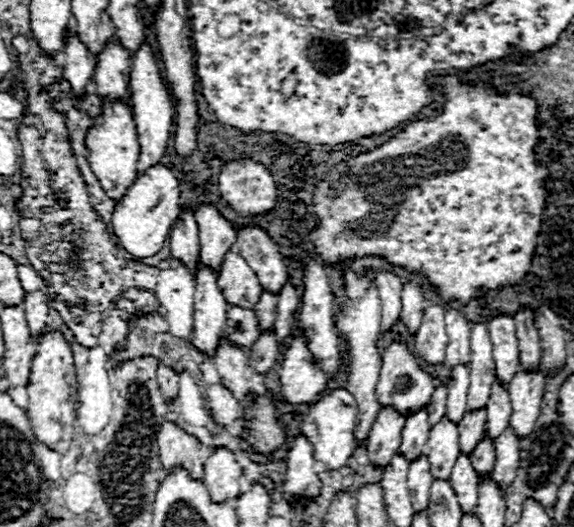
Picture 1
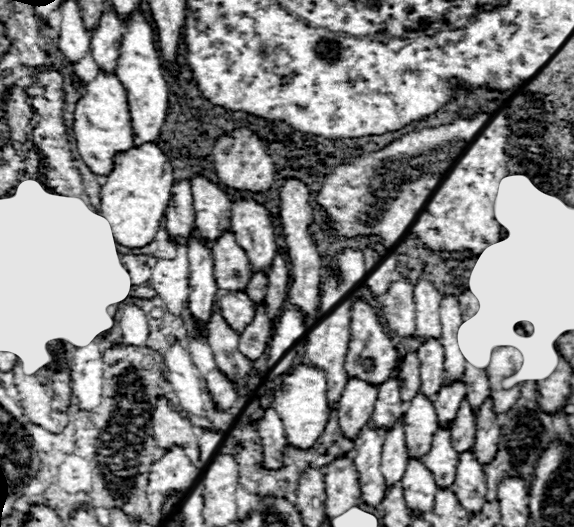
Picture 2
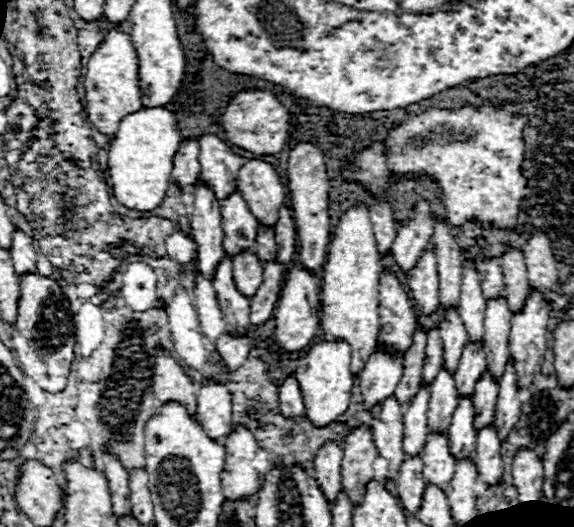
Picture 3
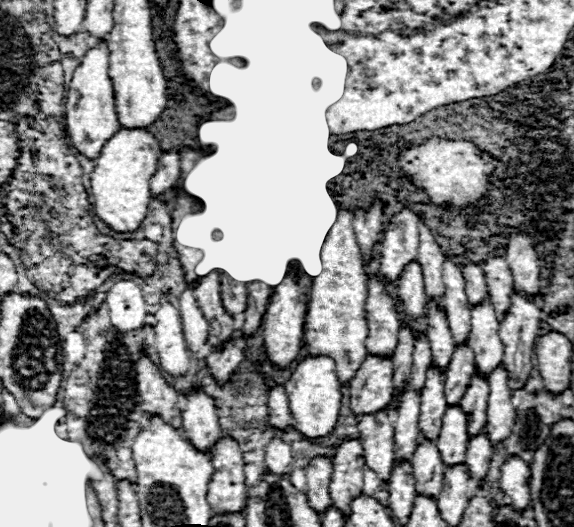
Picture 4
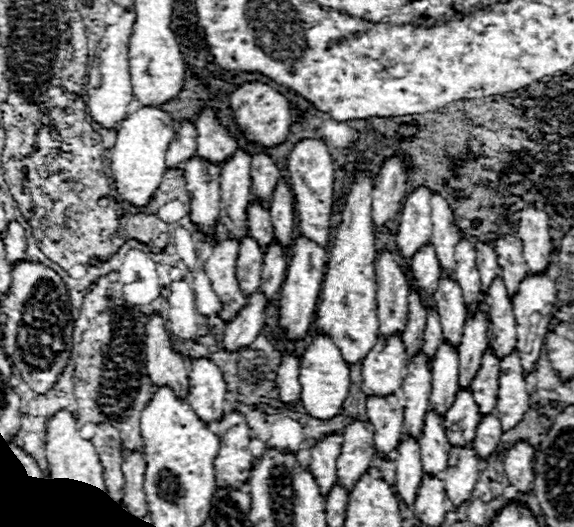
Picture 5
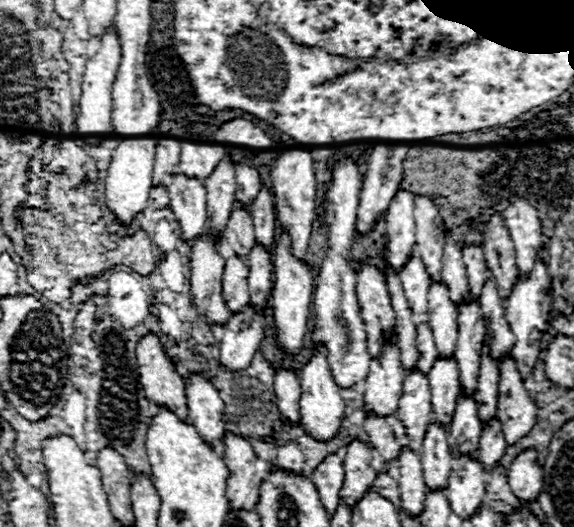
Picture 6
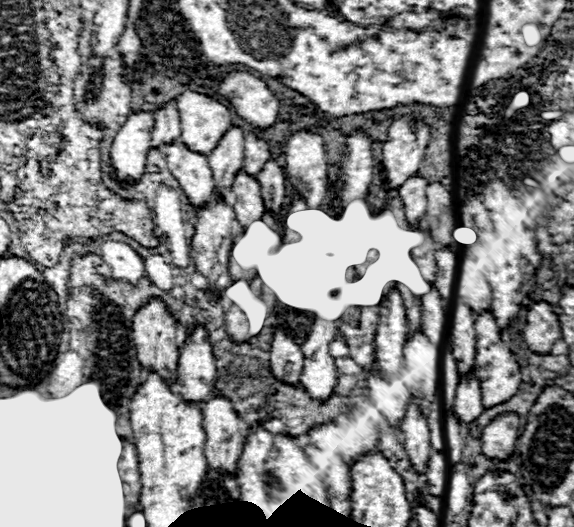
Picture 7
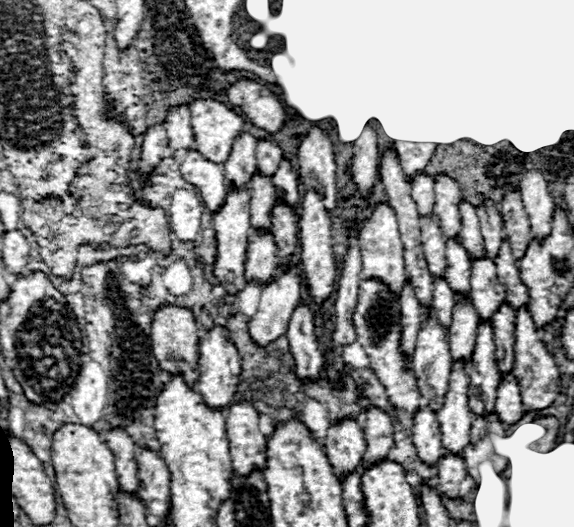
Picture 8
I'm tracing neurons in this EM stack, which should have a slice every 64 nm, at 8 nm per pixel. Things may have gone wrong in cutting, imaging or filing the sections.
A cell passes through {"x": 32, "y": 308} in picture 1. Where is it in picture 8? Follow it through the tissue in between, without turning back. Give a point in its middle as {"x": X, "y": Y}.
{"x": 15, "y": 249}

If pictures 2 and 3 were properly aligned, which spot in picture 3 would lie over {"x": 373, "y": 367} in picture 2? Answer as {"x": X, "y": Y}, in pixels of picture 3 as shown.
{"x": 395, "y": 353}

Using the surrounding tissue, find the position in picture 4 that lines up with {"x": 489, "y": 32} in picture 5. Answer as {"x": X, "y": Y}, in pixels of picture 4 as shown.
{"x": 467, "y": 39}

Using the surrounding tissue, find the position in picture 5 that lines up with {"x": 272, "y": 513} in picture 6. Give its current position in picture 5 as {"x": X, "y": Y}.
{"x": 262, "y": 479}

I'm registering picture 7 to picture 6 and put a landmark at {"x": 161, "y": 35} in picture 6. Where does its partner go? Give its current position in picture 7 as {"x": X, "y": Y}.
{"x": 163, "y": 0}

